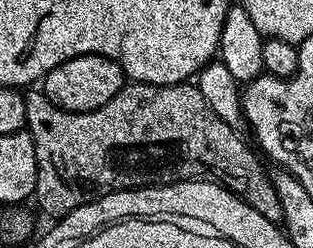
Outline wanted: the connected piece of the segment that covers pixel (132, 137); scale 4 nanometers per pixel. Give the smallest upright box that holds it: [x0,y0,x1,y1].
[24,81,281,223]

